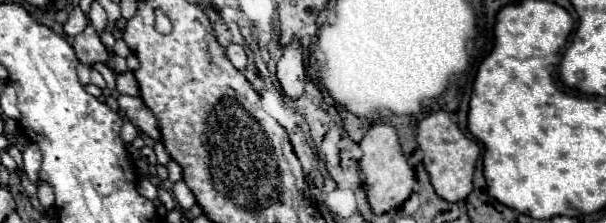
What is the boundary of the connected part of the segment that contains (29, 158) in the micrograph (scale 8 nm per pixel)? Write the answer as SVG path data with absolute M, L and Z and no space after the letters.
M29 144L29 148L23 152L23 164L25 164L25 170L27 170L29 178L33 180L33 184L39 184L37 174L39 174L39 166L41 166L41 150L37 144Z

